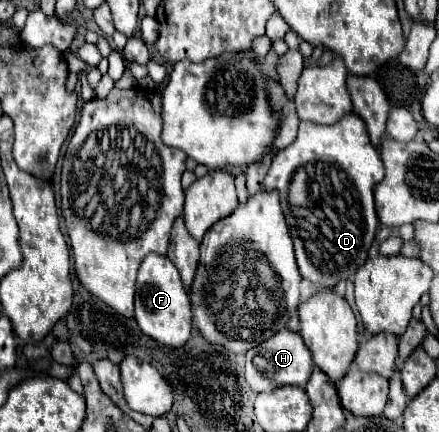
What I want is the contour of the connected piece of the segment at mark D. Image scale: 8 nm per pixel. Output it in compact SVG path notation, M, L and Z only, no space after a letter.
M345 113L333 125L301 121L295 143L273 157L263 189L277 189L281 195L303 279L335 287L367 261L377 229L373 187L379 179L383 179L383 163L357 113Z

